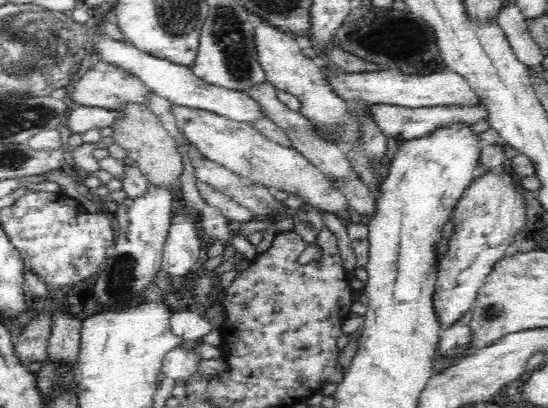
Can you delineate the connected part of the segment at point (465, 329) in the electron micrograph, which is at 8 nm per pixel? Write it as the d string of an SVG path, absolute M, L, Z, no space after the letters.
M465 315L450 328L443 330L437 344L436 359L445 360L445 364L454 365L462 358L473 354L470 346L474 344L474 334L467 322L467 315Z

